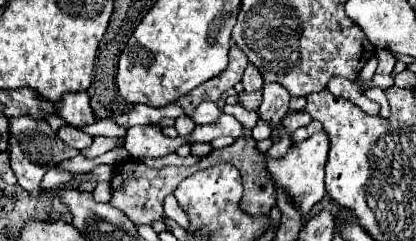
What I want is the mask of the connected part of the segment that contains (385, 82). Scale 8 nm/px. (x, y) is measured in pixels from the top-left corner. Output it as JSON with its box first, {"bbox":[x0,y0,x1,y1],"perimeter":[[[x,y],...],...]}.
{"bbox":[365,75,395,89],"perimeter":[[[375,75],[371,81],[367,81],[365,83],[367,85],[367,89],[371,89],[371,87],[379,87],[379,89],[389,89],[389,87],[393,87],[395,83],[393,83],[393,77],[391,75]]]}

